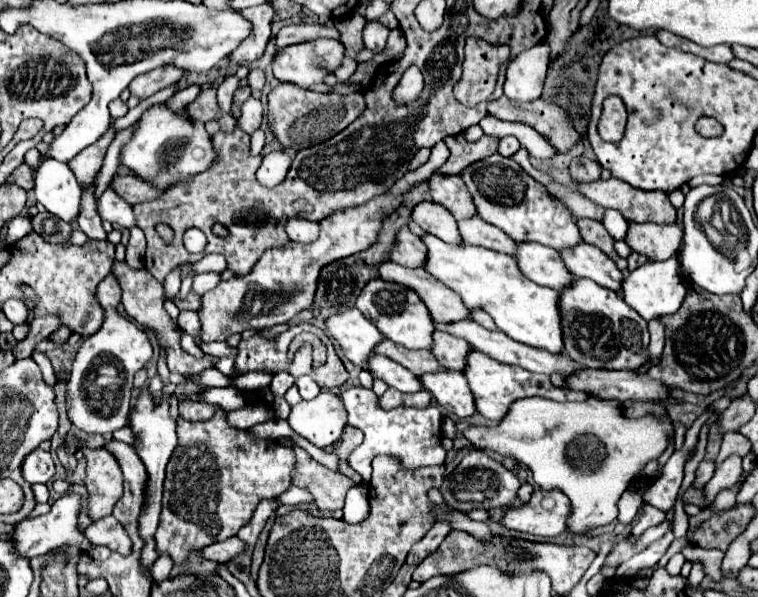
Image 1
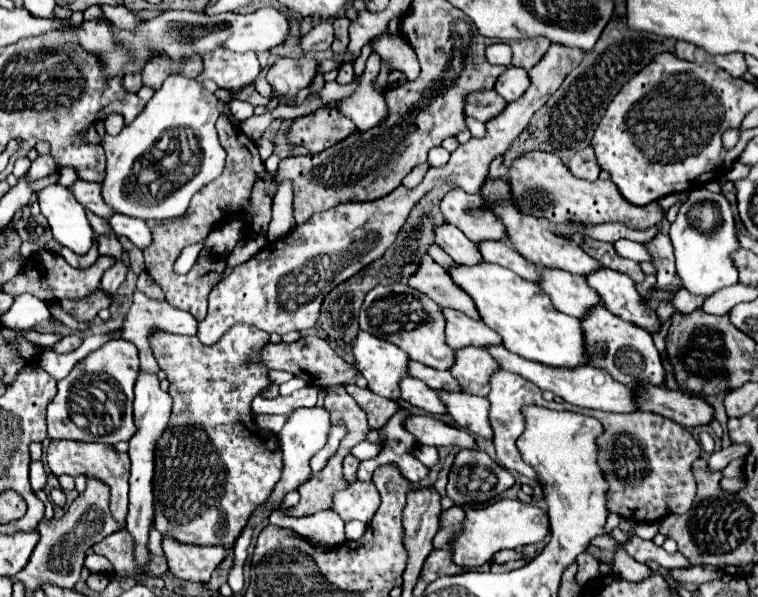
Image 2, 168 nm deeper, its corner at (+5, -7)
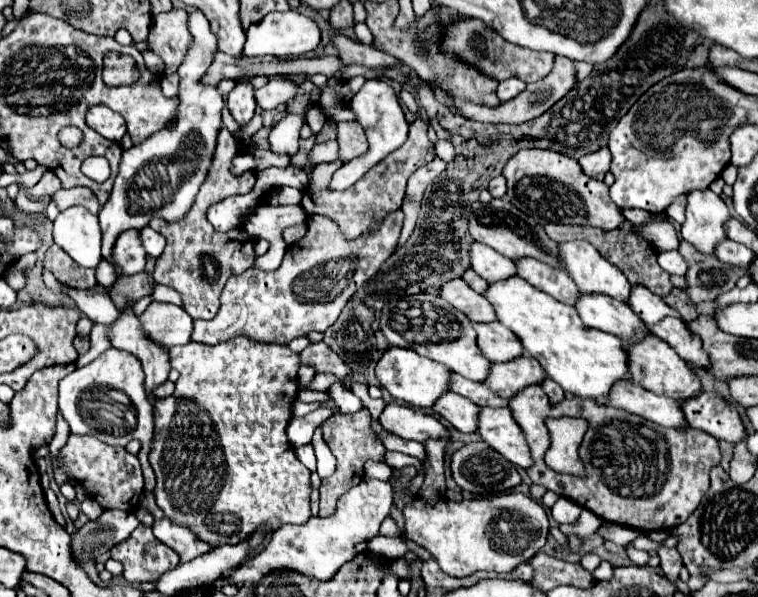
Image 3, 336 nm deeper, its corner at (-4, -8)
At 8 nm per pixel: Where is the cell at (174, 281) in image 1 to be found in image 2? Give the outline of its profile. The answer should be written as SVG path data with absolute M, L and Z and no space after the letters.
M202 242L184 248L182 254L180 254L180 258L174 262L174 272L176 272L176 274L188 274L188 270L194 266L194 262L196 262L196 258L198 258L200 248L202 248Z

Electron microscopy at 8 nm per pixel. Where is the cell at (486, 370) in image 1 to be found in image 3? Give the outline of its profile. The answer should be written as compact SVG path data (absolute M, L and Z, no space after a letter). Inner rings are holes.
M531 385L529 389L517 393L517 397L509 399L509 407L531 447L535 465L527 469L527 475L535 485L543 485L557 495L591 509L603 521L641 529L643 533L669 531L675 529L675 525L685 523L709 489L709 471L721 463L719 443L705 431L691 427L681 431L665 429L629 411L599 405L597 401L585 401L581 397L563 399L553 405L547 401L547 395L539 385ZM549 417L587 419L589 429L579 447L579 457L587 471L585 477L563 475L547 467L545 453L551 441L545 419ZM631 485L635 495L631 495Z

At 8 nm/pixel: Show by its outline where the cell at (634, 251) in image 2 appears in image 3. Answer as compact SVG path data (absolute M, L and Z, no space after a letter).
M673 249L673 251L663 251L663 253L659 253L659 265L667 271L667 273L671 273L671 275L685 275L687 273L687 261L679 255L679 251L677 249Z

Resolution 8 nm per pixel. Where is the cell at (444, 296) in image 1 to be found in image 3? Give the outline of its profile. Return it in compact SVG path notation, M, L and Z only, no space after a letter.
M499 321L475 325L475 329L479 335L477 343L481 345L481 351L493 363L507 363L527 353L519 337L511 329L505 329L505 325L501 325Z

